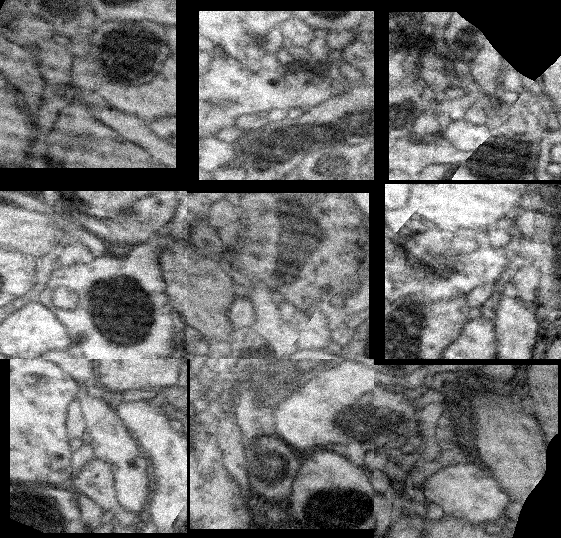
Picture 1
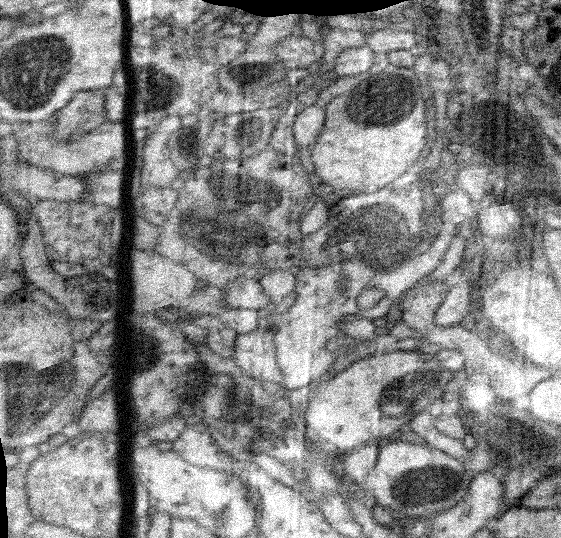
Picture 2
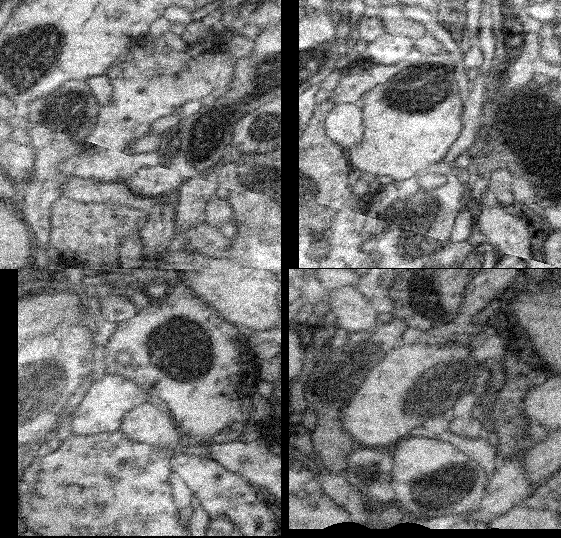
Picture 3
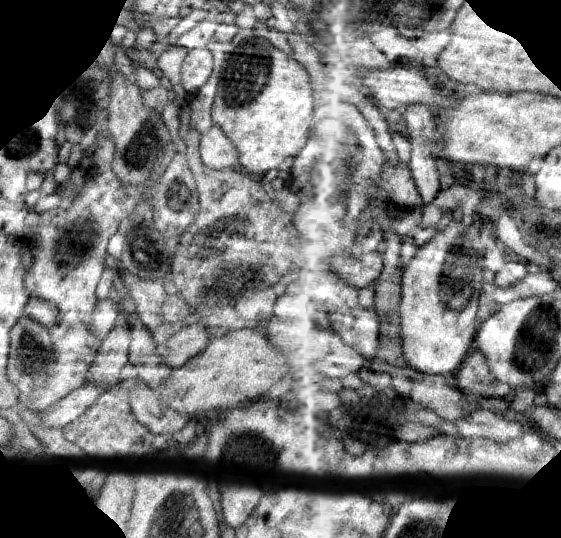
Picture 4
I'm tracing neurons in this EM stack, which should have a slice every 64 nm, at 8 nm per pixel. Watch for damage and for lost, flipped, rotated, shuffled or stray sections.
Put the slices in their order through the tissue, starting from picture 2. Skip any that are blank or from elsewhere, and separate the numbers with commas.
2, 4, 3, 1

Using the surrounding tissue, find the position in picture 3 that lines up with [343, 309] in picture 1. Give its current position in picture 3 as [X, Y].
[371, 276]

